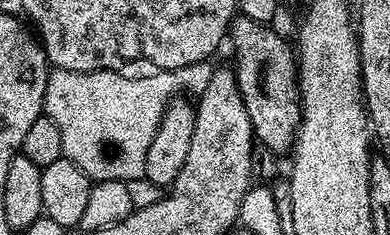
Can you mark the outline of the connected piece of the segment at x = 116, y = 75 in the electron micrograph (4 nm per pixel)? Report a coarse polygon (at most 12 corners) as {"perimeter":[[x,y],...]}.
{"perimeter":[[210,62],[52,70],[43,109],[88,179],[137,181],[159,118]]}

